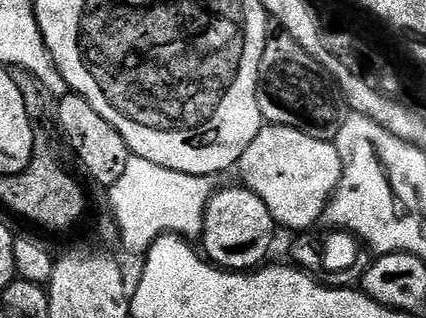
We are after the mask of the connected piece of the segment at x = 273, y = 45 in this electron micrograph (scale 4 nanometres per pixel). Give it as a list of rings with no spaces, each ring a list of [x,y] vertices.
[[[283,33],[273,34],[269,38],[262,53],[262,65],[258,65],[258,109],[265,124],[298,129],[310,137],[327,143],[333,142],[338,137],[344,120],[350,114],[340,87],[329,77],[327,70],[317,63],[314,57],[310,57],[310,53],[306,53],[306,49],[298,45],[298,41]]]

